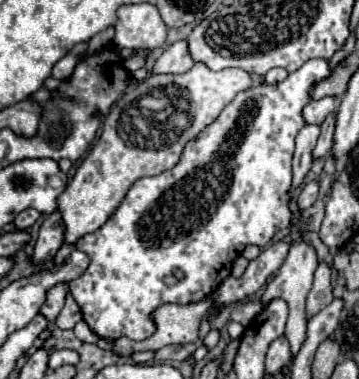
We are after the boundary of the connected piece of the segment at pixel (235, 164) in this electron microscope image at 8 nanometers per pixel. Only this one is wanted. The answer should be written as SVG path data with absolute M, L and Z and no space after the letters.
M310 59L306 61L300 69L292 71L282 83L276 83L276 85L258 85L258 87L250 87L246 91L240 91L224 109L222 113L218 115L218 119L214 123L210 123L196 139L192 139L178 165L164 171L164 173L158 173L158 175L150 175L150 177L140 177L132 183L132 187L128 189L128 193L124 195L122 203L118 205L118 209L108 217L108 221L94 233L88 233L84 237L80 237L76 241L76 249L84 251L88 257L90 257L90 265L88 269L74 281L68 283L68 289L70 293L74 295L76 303L80 305L80 311L82 311L82 317L84 321L90 325L90 329L102 337L102 339L108 339L108 341L116 341L120 337L128 337L128 339L134 339L134 341L142 341L146 337L150 337L154 333L154 321L152 321L152 311L158 307L158 305L164 305L164 303L178 303L178 305L186 305L186 303L196 303L196 301L202 301L206 299L208 295L212 295L218 285L230 275L230 269L232 269L232 261L246 249L246 245L258 245L258 247L264 247L270 243L270 239L274 237L276 231L280 229L286 229L290 225L290 209L288 209L288 201L290 201L290 191L292 191L292 155L294 155L294 137L296 133L306 125L302 121L302 109L304 105L310 101L310 87L322 79L326 79L330 75L330 69L328 69L328 61L326 59Z

